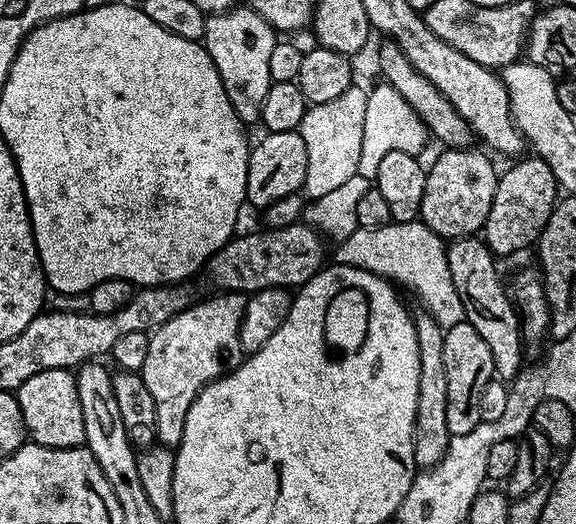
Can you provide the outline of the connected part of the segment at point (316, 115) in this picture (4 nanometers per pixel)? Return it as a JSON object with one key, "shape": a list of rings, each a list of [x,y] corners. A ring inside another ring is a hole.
{"shape":[[[354,85],[346,89],[346,93],[341,93],[339,97],[334,97],[334,101],[326,101],[326,105],[311,105],[308,112],[302,117],[299,125],[302,141],[306,141],[306,181],[302,188],[303,194],[309,200],[323,197],[325,193],[343,185],[345,181],[350,181],[350,177],[357,175],[358,157],[362,154],[362,125],[366,121],[366,97],[368,91]]]}

